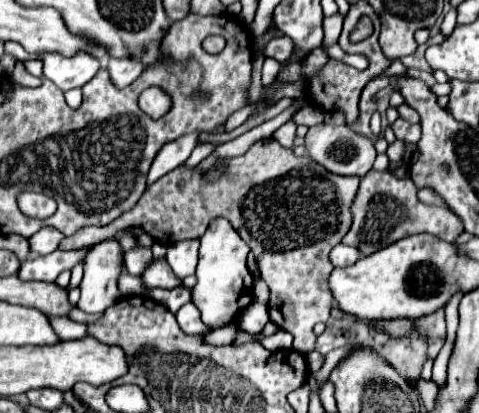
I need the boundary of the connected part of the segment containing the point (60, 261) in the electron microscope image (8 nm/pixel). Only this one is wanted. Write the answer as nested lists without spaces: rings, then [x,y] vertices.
[[[84,246],[78,250],[58,250],[58,252],[22,262],[22,266],[18,270],[18,278],[54,282],[60,272],[72,270],[80,260],[86,258],[86,254],[90,254],[90,250],[92,250],[92,246]]]

